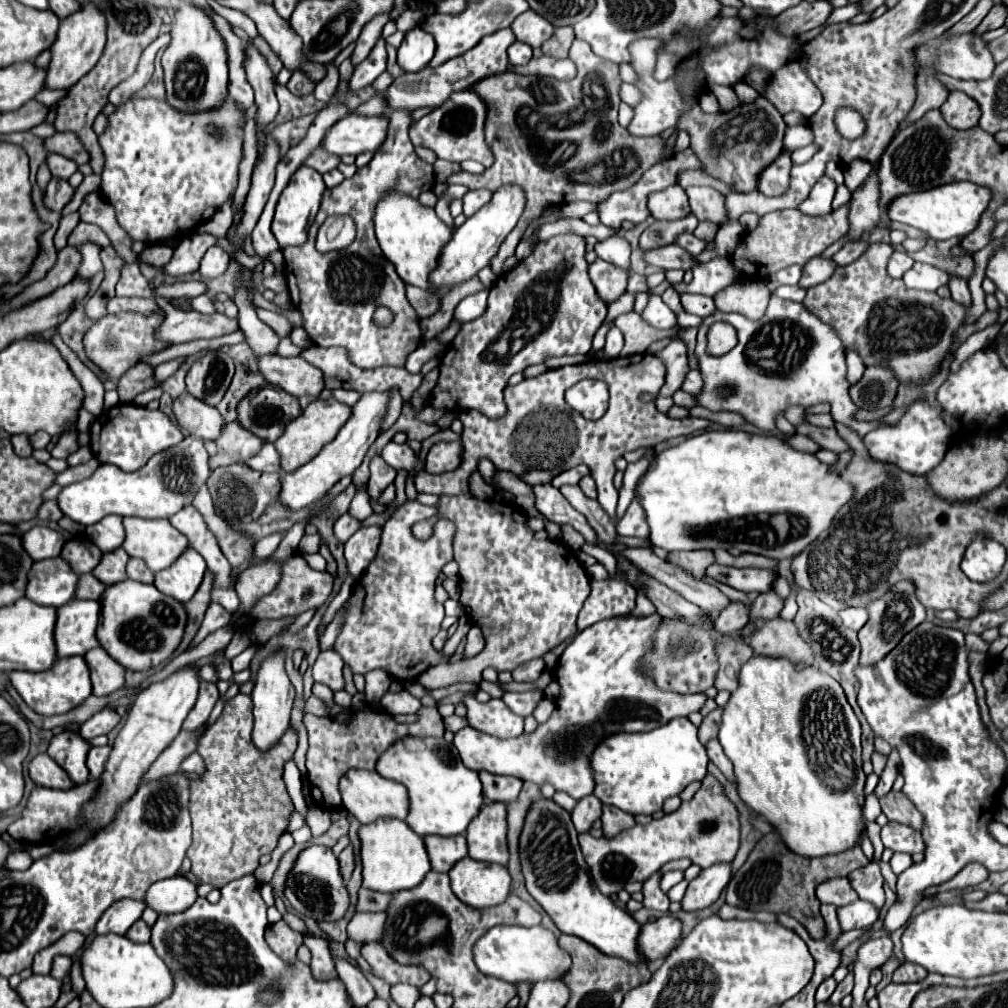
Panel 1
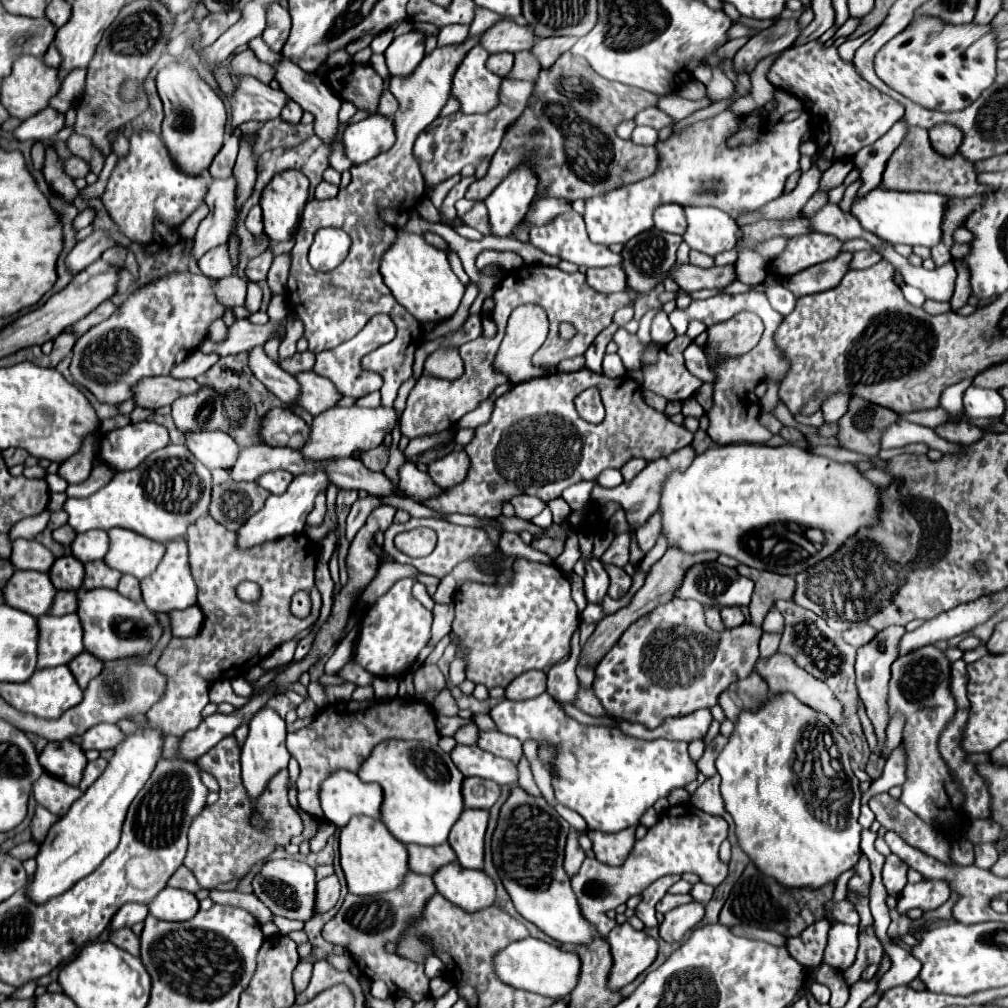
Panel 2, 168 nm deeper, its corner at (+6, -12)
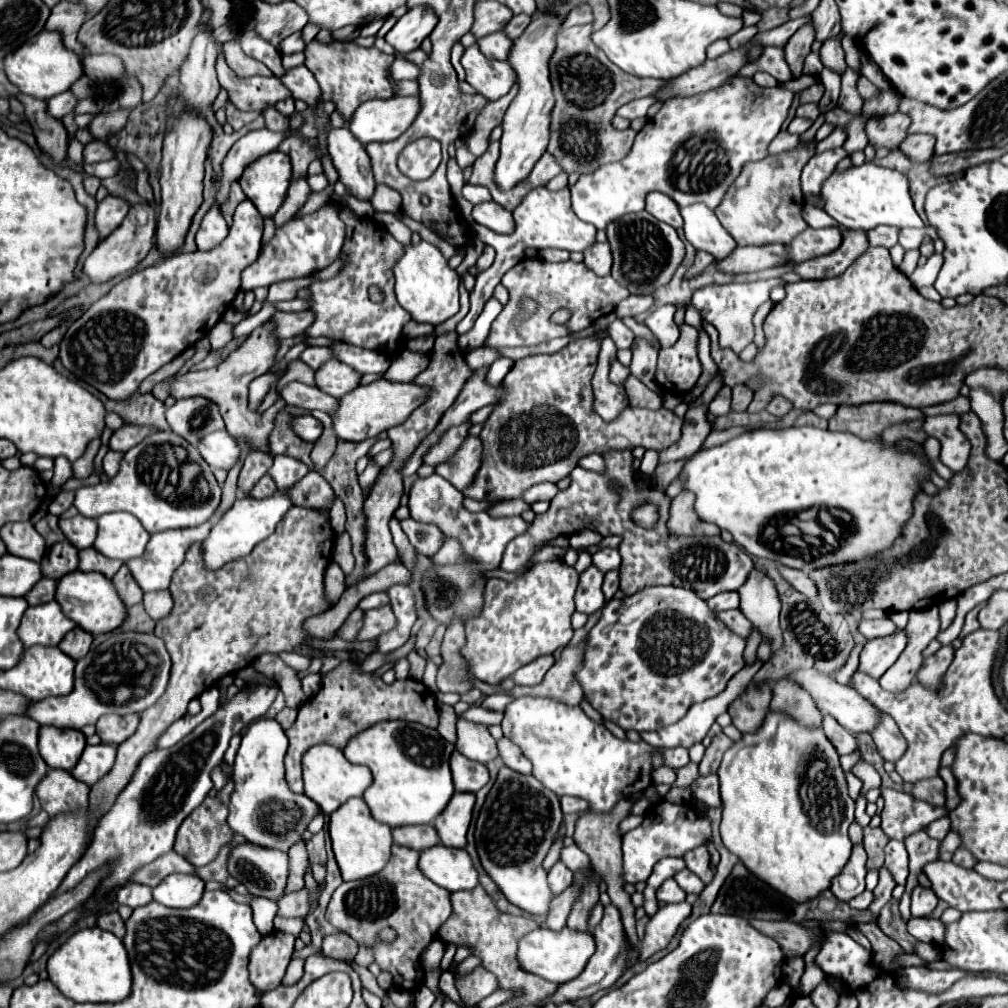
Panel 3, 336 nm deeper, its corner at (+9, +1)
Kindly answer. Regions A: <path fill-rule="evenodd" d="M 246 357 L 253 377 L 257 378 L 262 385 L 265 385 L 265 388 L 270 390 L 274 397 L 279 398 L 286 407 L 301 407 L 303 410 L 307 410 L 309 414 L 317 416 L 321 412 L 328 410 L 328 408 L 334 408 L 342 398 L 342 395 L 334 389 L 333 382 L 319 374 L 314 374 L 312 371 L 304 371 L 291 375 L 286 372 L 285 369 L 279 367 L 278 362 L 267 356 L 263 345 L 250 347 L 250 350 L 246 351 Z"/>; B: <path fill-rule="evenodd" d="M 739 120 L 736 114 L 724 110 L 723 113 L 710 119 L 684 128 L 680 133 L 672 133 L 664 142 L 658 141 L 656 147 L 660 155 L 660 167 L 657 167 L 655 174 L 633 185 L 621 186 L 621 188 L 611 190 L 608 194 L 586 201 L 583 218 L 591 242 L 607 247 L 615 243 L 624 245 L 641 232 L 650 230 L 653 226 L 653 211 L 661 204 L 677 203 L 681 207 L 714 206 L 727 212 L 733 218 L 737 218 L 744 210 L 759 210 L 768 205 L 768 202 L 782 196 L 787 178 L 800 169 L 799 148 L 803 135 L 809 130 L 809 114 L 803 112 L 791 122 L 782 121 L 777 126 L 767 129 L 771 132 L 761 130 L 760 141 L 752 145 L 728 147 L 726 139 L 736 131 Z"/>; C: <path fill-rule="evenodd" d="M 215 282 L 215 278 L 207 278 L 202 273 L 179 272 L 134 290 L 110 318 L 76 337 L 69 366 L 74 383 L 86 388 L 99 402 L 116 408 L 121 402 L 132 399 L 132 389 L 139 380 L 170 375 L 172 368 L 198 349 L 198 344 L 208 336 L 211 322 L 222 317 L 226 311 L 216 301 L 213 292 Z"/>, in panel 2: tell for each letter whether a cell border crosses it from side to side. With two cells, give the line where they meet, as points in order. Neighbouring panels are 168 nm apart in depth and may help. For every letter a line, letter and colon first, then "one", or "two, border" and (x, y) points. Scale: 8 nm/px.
A: two, border (294, 375), (293, 377), (299, 386), (298, 394), (294, 400), (295, 407)
B: one
C: one

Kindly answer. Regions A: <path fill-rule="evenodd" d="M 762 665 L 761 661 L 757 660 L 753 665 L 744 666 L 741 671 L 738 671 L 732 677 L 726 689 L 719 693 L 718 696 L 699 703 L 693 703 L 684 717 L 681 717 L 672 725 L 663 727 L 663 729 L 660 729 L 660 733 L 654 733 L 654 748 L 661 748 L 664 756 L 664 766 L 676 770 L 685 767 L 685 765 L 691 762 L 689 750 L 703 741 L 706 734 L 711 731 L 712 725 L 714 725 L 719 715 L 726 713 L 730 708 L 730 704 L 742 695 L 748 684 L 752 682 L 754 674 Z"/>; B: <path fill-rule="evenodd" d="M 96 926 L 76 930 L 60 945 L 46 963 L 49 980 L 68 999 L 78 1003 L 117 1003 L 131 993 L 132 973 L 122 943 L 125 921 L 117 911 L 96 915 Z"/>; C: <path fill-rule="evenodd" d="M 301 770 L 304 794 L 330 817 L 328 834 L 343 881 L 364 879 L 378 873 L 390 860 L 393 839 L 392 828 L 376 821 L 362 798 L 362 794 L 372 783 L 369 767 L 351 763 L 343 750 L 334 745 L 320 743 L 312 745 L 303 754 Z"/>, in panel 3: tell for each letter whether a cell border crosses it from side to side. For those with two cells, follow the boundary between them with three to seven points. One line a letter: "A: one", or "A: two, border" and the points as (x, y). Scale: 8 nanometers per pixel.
A: two, border (661, 748), (682, 746), (688, 750)
B: two, border (96, 926), (108, 930), (120, 940)
C: two, border (361, 797), (351, 796), (329, 816)

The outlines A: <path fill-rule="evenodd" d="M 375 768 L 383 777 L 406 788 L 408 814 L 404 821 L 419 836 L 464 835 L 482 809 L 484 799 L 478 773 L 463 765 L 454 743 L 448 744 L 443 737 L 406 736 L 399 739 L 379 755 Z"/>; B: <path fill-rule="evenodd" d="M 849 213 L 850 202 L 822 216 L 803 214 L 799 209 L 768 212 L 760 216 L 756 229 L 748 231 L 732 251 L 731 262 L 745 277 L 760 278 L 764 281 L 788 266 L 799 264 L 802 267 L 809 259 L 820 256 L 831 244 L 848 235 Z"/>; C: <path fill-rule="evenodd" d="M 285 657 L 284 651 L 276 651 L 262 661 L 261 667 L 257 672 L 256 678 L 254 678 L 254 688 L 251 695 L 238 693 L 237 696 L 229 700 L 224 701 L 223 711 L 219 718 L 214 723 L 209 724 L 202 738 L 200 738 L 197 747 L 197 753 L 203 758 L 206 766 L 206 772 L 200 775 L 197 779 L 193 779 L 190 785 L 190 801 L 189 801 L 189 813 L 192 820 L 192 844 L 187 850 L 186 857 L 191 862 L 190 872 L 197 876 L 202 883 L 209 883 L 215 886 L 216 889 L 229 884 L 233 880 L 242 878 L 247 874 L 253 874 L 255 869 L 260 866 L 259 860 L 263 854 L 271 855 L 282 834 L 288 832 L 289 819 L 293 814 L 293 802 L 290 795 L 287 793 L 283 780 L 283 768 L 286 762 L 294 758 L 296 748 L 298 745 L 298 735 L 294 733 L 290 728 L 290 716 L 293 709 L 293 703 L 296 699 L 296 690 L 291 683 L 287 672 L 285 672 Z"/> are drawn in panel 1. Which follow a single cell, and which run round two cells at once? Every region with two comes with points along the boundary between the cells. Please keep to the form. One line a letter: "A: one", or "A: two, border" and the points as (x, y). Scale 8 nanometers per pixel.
A: one
B: one
C: two, border (250, 695), (253, 719), (250, 735), (252, 743), (259, 750), (267, 751), (290, 728)

